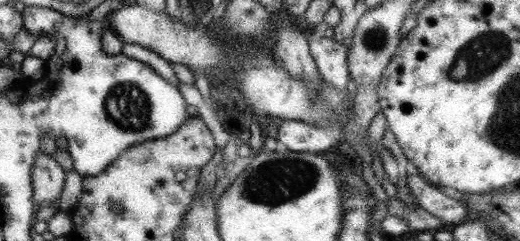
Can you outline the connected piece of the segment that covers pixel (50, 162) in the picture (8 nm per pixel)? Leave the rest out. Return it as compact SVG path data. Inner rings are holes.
M36 153L32 169L32 187L36 205L44 207L59 199L65 183L65 171L53 156Z

